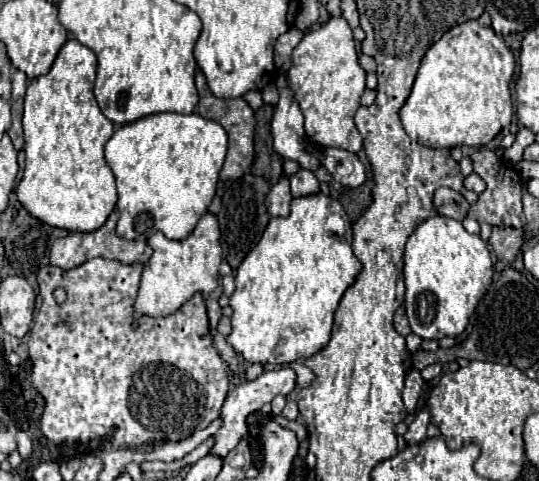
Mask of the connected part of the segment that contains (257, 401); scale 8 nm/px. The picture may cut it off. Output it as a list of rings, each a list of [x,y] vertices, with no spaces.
[[[282,367],[282,369],[276,369],[276,371],[264,371],[260,377],[252,379],[252,381],[242,381],[234,391],[230,391],[230,395],[224,401],[222,415],[220,415],[222,427],[212,435],[214,445],[210,449],[210,455],[218,455],[218,457],[224,459],[240,443],[240,439],[244,439],[248,435],[246,417],[252,411],[258,411],[264,403],[270,403],[274,399],[274,395],[288,395],[294,387],[296,387],[296,373],[290,367]]]

